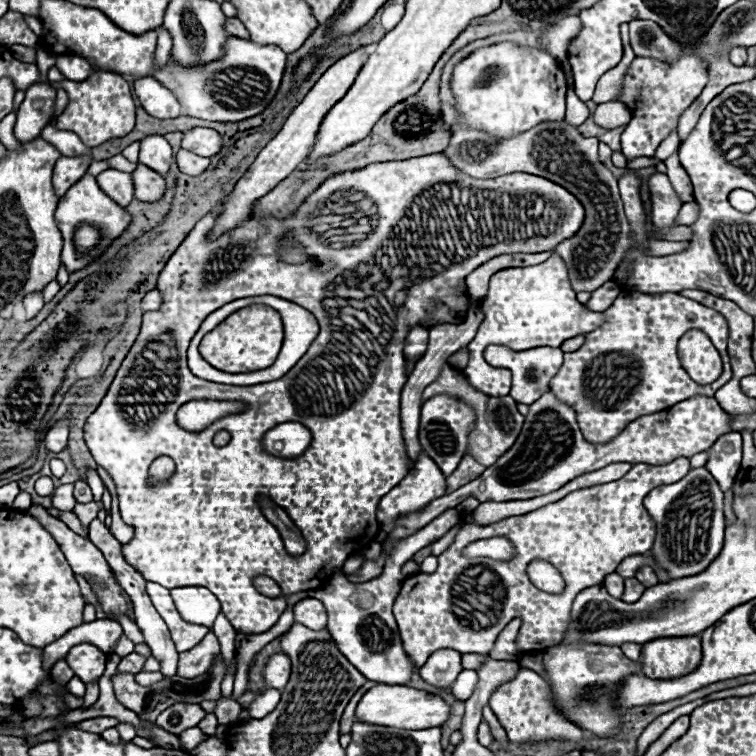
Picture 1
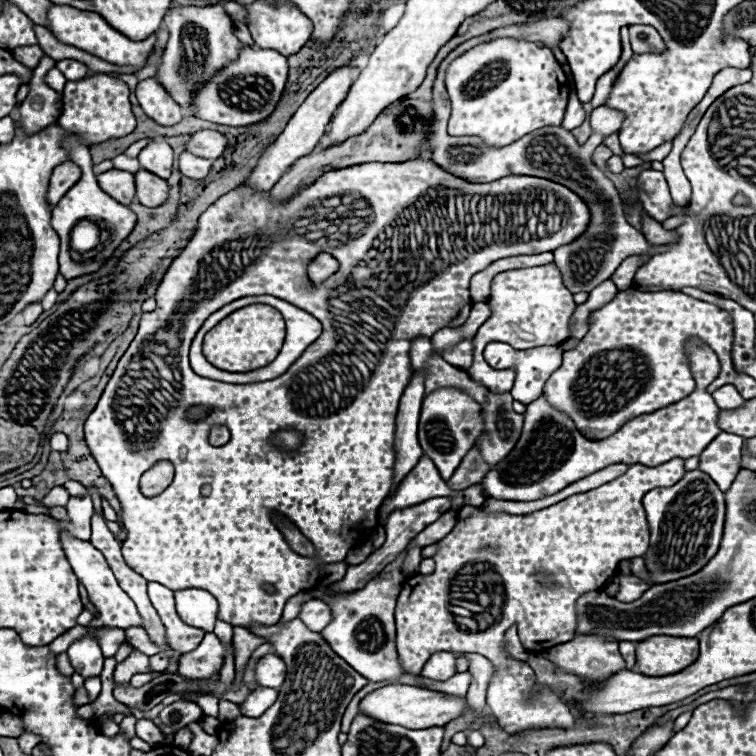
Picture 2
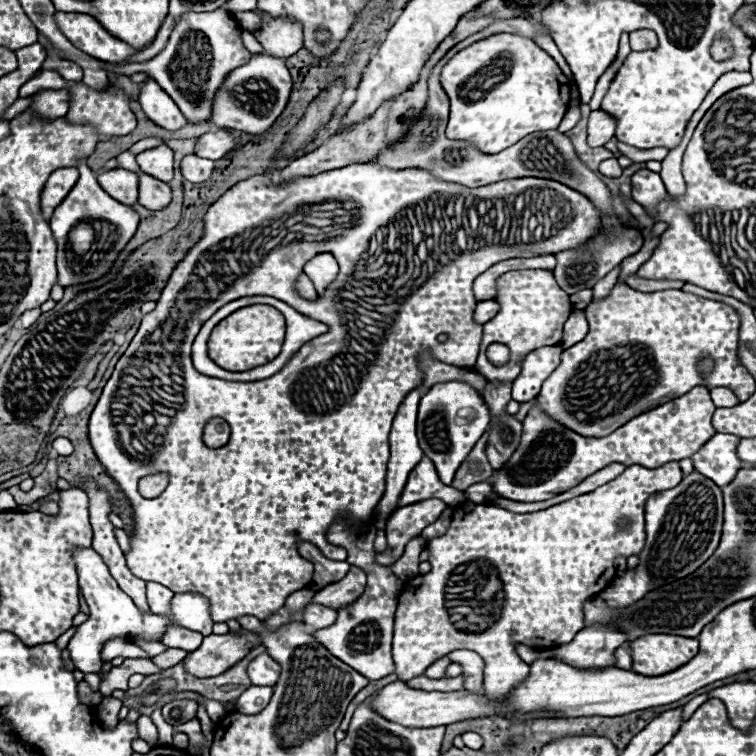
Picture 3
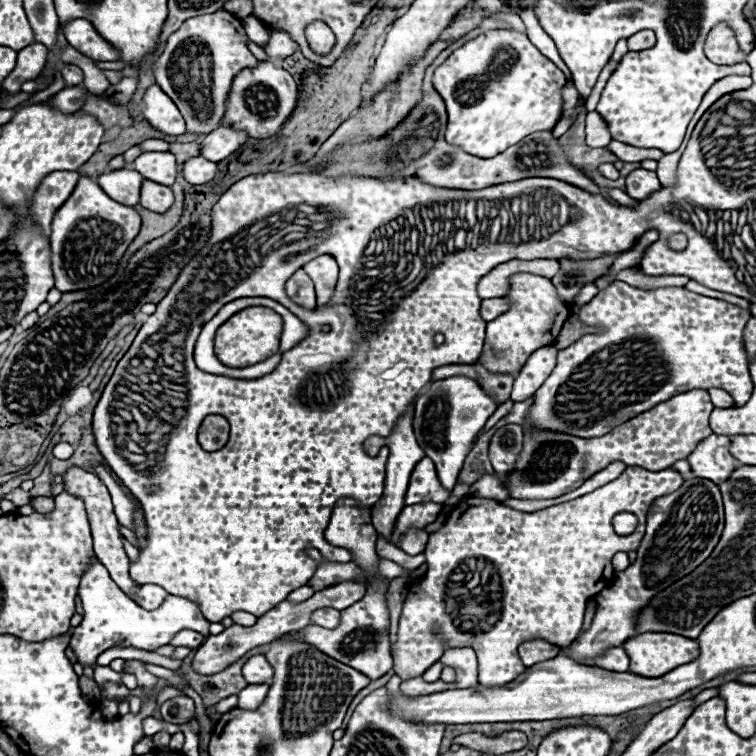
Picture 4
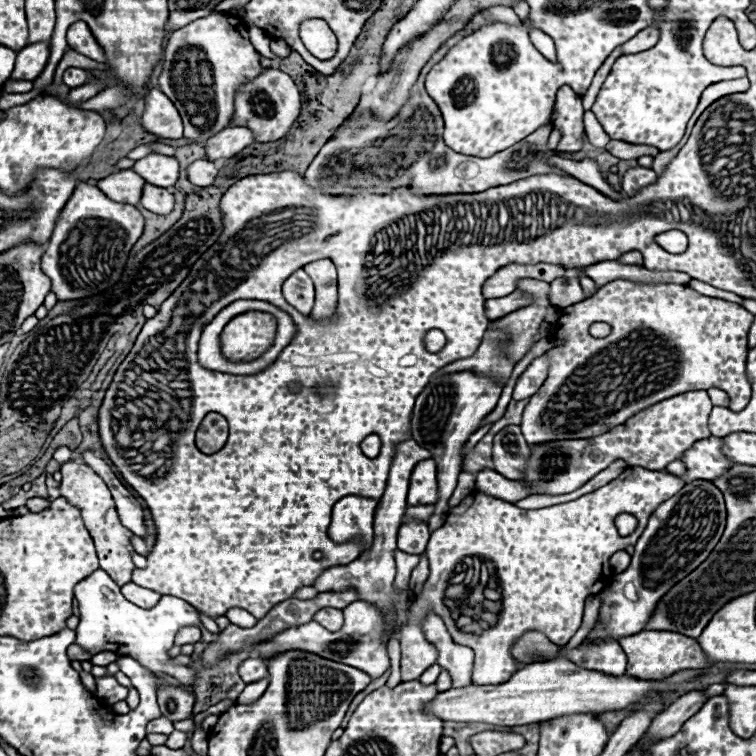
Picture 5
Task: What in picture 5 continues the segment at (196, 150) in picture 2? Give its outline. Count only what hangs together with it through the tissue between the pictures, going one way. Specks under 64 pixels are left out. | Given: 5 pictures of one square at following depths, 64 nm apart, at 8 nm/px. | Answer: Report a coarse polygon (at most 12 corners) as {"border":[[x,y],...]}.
{"border":[[230,126],[206,140],[208,160],[232,158],[254,142],[244,126]]}

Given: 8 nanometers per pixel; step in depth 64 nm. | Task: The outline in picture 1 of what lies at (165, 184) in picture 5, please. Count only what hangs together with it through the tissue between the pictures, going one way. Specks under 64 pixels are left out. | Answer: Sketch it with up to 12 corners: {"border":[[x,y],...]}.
{"border":[[160,134],[140,140],[140,162],[166,176],[172,148]]}

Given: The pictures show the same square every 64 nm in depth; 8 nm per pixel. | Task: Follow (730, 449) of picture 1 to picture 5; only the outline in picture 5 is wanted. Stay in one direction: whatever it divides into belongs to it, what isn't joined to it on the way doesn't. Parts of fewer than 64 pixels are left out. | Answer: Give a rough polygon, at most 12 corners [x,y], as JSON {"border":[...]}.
{"border":[[722,438],[696,442],[684,456],[686,482],[716,480],[732,468]]}

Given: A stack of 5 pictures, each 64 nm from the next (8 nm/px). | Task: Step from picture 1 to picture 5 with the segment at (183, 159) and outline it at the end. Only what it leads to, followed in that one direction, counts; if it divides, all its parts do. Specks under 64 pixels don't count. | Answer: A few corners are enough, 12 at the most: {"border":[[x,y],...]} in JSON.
{"border":[[196,160],[186,168],[194,186],[210,186],[218,166],[210,160]]}

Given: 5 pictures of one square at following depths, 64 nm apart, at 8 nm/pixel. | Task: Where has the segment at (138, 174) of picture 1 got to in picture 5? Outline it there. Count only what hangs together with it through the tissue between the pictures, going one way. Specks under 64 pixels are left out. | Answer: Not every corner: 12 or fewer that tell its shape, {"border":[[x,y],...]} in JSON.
{"border":[[144,184],[142,206],[154,214],[170,214],[174,194]]}

